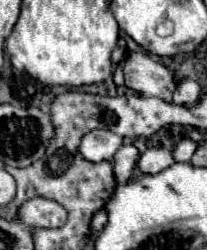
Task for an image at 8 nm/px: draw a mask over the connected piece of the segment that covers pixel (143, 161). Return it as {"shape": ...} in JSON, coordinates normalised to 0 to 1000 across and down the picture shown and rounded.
{"shape":[[[778,584],[768,592],[720,592],[671,632],[671,680],[691,696],[758,696],[758,688],[816,672],[836,648],[845,640],[836,640],[826,600],[778,592]]]}

